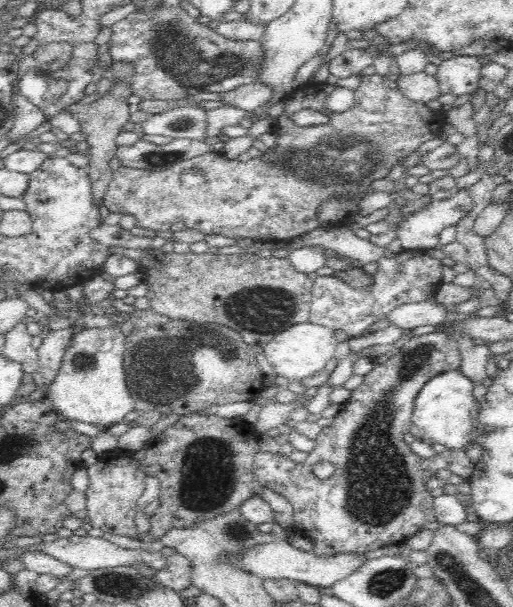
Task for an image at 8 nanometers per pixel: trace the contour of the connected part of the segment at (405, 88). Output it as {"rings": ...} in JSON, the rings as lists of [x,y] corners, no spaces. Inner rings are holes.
{"rings":[[[424,71],[403,73],[397,78],[396,84],[399,91],[414,103],[431,102],[442,94],[436,76]]]}

